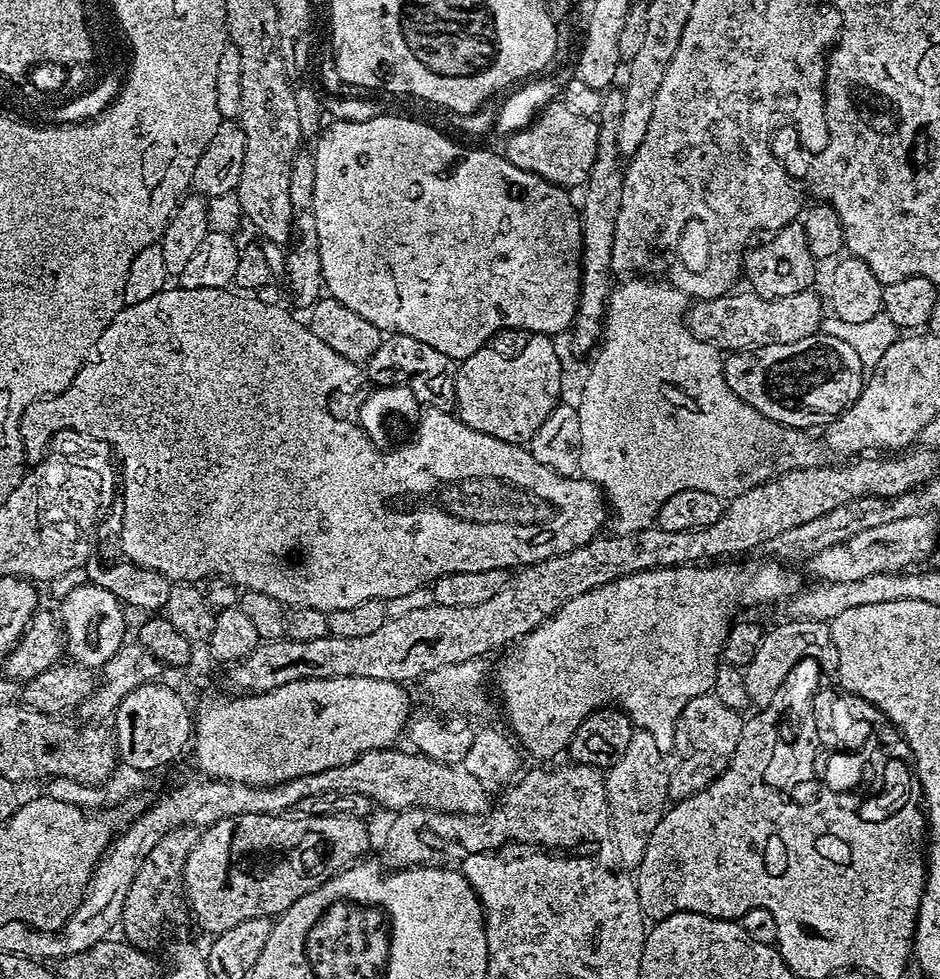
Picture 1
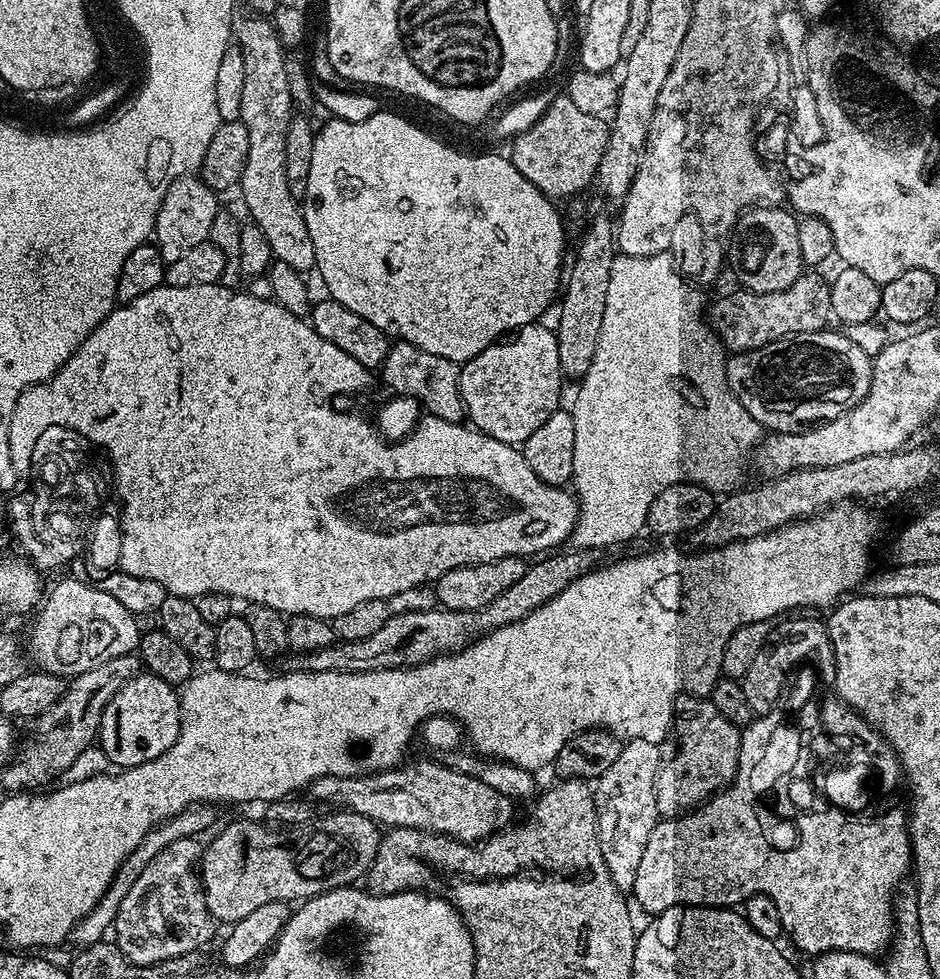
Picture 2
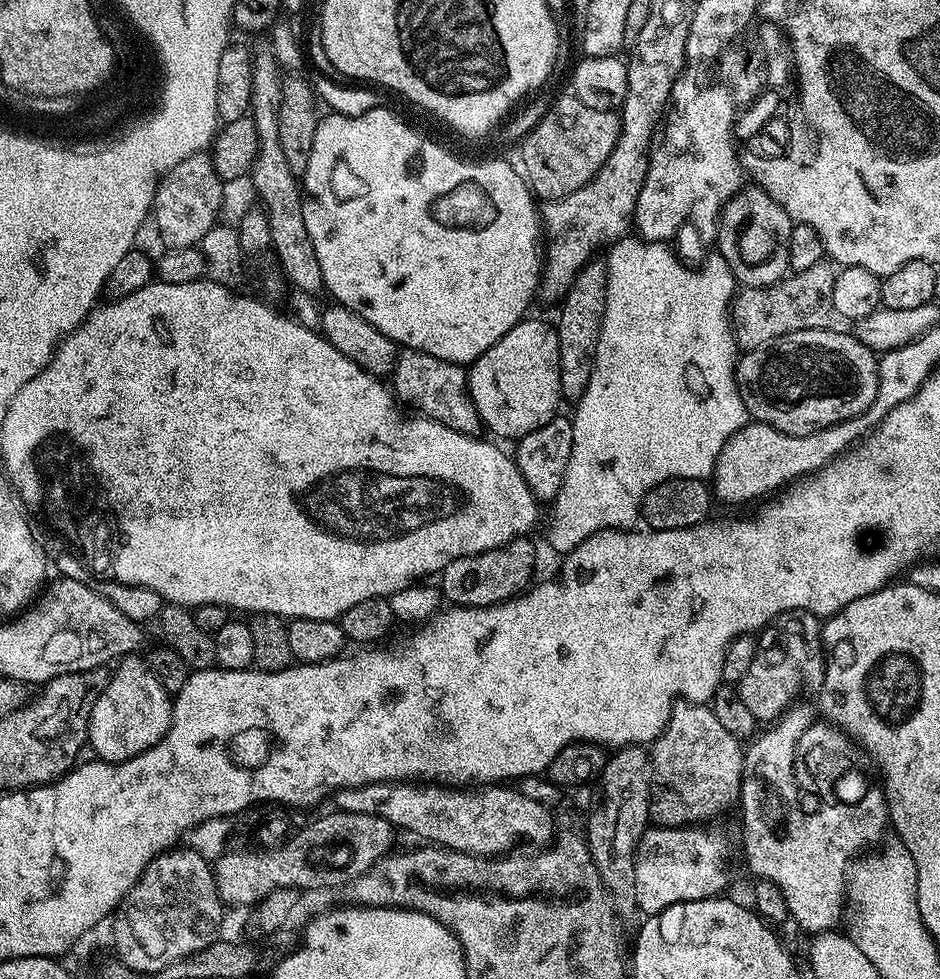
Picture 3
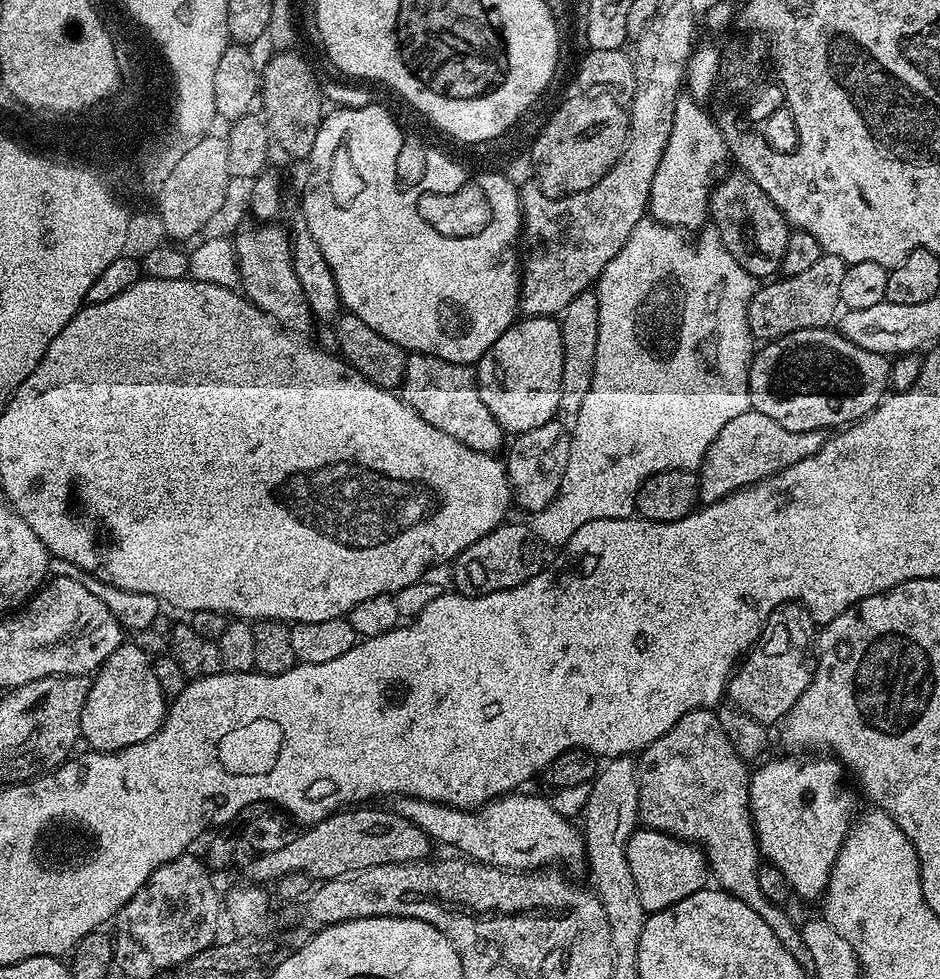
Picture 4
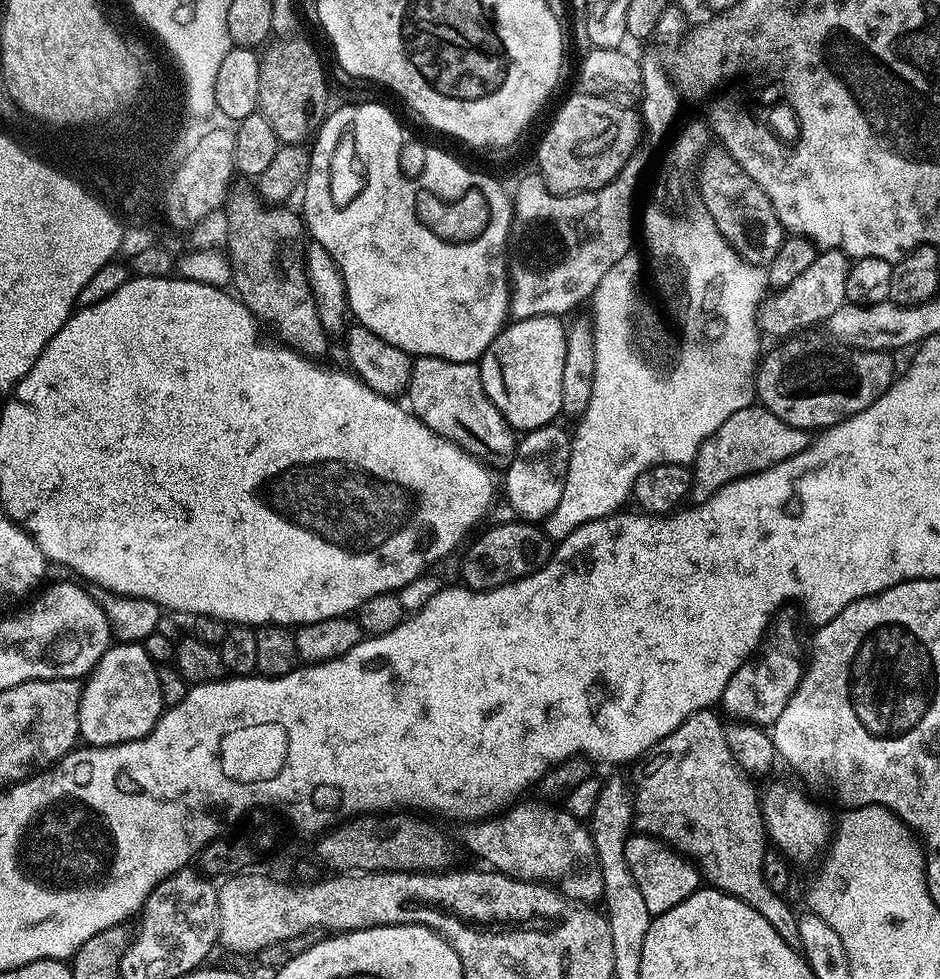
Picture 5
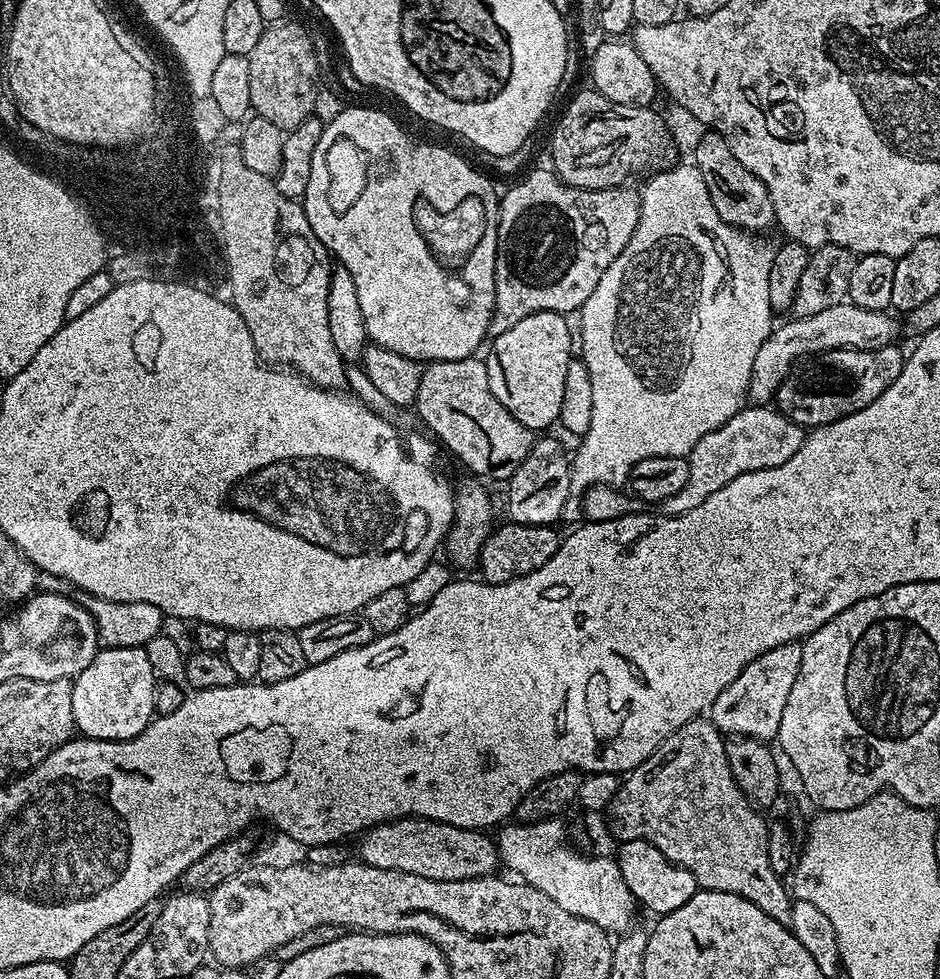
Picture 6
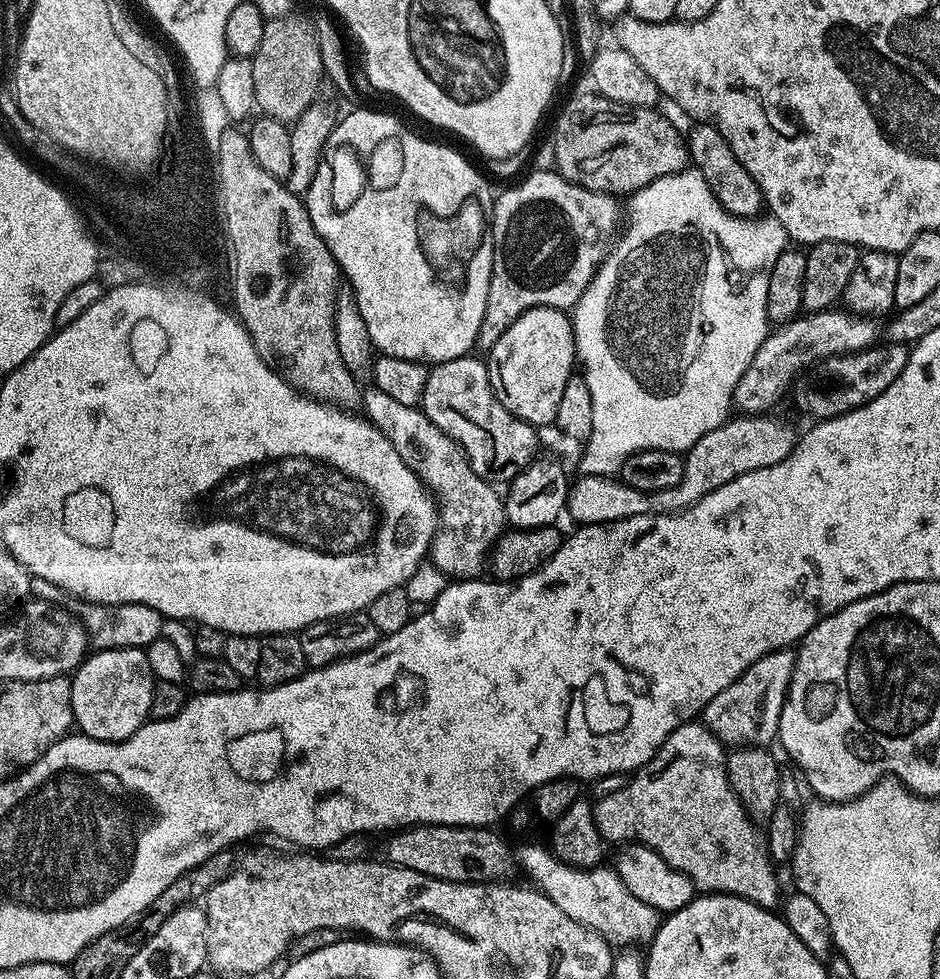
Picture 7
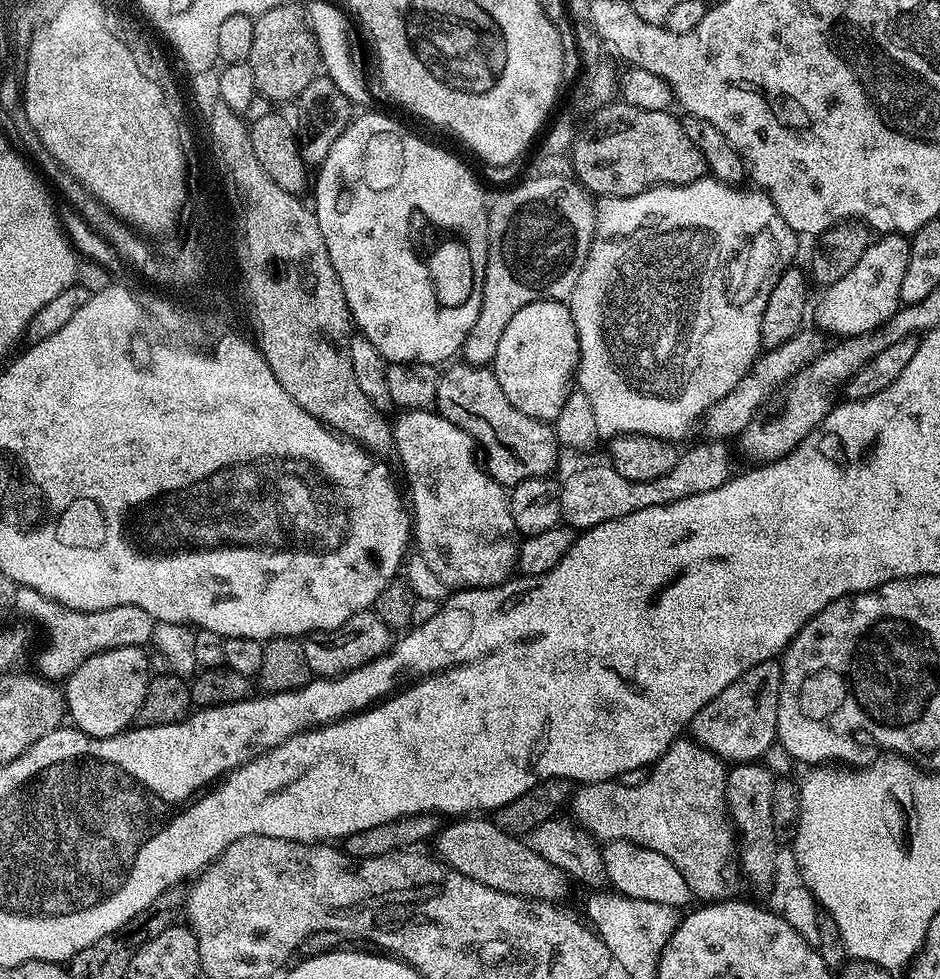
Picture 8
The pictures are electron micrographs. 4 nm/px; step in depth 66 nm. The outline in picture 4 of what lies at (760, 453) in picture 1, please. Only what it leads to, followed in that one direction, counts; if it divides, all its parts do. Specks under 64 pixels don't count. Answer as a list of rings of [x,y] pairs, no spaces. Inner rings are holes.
[[[651,218],[641,220],[638,226],[634,226],[634,230],[630,234],[630,238],[626,242],[626,246],[622,246],[622,250],[618,250],[616,257],[609,262],[606,270],[600,275],[598,287],[595,289],[598,298],[598,354],[596,355],[596,369],[594,370],[594,382],[590,386],[590,394],[586,394],[586,402],[582,402],[579,412],[575,413],[574,420],[576,425],[571,425],[572,441],[570,442],[570,458],[566,458],[566,474],[562,474],[562,486],[558,490],[558,494],[552,499],[552,504],[546,506],[543,510],[535,513],[531,517],[530,523],[537,536],[540,538],[541,544],[551,546],[563,546],[567,544],[568,539],[572,537],[582,526],[586,526],[586,522],[594,522],[602,518],[622,518],[623,516],[633,515],[634,505],[636,503],[636,494],[646,480],[649,480],[654,474],[665,472],[666,470],[678,470],[681,468],[684,472],[691,472],[699,469],[700,463],[704,460],[706,450],[710,446],[710,442],[714,442],[714,438],[718,438],[718,430],[722,430],[722,426],[726,426],[726,422],[730,422],[730,418],[738,418],[738,414],[749,411],[752,403],[750,402],[750,394],[748,393],[748,367],[752,365],[752,357],[754,355],[754,337],[748,328],[748,303],[752,301],[752,296],[756,293],[758,287],[757,281],[742,266],[738,266],[738,262],[730,254],[730,250],[726,250],[726,246],[720,241],[720,237],[715,231],[704,230],[699,233],[697,240],[687,240],[685,233],[678,228],[671,228],[669,224],[658,224]]]

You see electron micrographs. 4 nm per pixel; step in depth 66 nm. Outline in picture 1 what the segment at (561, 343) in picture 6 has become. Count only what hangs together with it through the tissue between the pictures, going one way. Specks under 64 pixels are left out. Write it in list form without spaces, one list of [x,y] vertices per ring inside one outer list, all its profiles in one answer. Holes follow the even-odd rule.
[[[532,334],[525,340],[528,341],[513,356],[503,356],[492,346],[485,346],[459,361],[454,409],[455,415],[470,426],[470,430],[521,446],[532,441],[538,426],[542,426],[561,403],[560,379],[564,376],[553,337]]]

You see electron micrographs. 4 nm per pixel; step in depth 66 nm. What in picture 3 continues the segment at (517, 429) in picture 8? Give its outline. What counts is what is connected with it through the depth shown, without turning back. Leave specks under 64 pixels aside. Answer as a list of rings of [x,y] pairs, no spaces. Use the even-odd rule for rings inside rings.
[[[406,348],[396,357],[396,370],[390,377],[390,384],[394,392],[396,387],[395,395],[401,401],[417,404],[420,407],[417,409],[429,420],[437,420],[459,432],[476,434],[481,431],[480,415],[468,393],[468,373],[461,365]]]

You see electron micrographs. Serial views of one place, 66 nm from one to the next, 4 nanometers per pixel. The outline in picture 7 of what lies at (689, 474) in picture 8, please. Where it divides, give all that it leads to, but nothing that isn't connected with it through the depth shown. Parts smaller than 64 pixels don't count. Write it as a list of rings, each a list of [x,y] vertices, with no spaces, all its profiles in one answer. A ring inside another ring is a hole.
[[[740,414],[729,418],[719,428],[710,430],[684,456],[682,478],[676,486],[666,490],[643,492],[634,486],[625,484],[612,476],[581,475],[581,480],[573,479],[568,489],[567,515],[573,516],[577,525],[609,524],[631,516],[650,516],[653,514],[671,514],[682,512],[694,502],[706,498],[718,486],[726,486],[726,482],[734,482],[742,474],[750,474],[750,470],[762,470],[766,466],[774,466],[782,462],[796,448],[798,432],[779,424],[768,414]]]

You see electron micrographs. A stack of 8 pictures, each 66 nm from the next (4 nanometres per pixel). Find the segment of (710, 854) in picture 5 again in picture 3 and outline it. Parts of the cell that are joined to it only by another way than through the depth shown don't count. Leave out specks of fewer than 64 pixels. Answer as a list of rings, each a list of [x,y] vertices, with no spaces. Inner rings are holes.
[[[680,702],[673,707],[664,732],[650,748],[651,819],[661,828],[704,826],[740,799],[745,749],[712,713],[707,703]]]

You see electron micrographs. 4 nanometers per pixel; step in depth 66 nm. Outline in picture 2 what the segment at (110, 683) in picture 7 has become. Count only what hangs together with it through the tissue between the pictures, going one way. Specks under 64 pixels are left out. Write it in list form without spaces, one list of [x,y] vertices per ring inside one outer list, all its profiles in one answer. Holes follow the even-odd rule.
[[[139,674],[126,682],[104,708],[101,714],[100,731],[98,733],[98,748],[104,751],[104,756],[112,764],[117,764],[117,769],[123,770],[142,766],[142,762],[150,762],[166,754],[170,746],[178,738],[180,729],[180,698],[173,685],[162,682],[162,678],[151,674]]]

